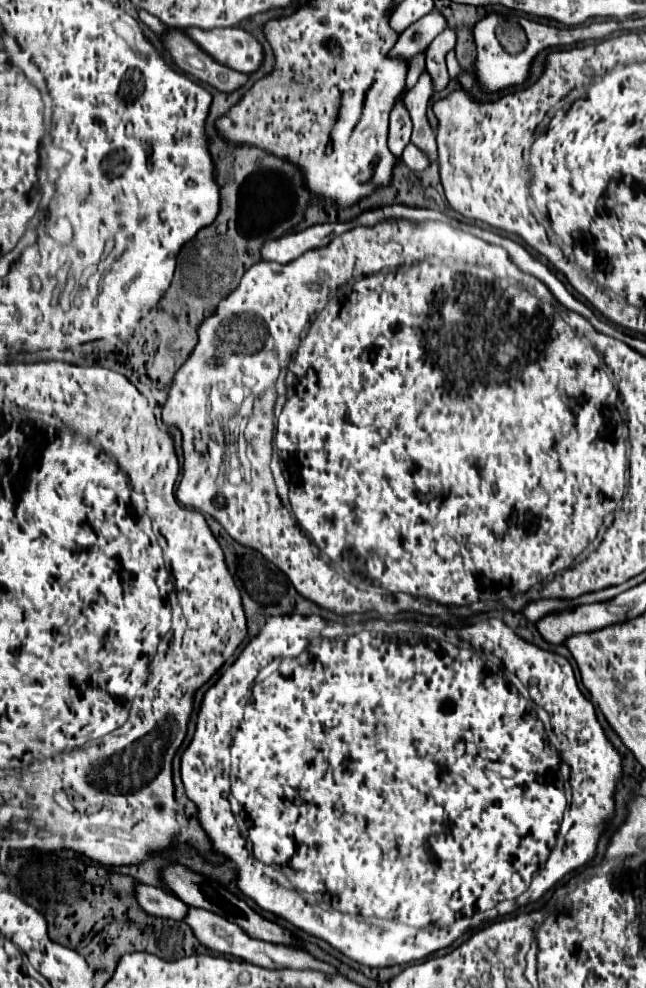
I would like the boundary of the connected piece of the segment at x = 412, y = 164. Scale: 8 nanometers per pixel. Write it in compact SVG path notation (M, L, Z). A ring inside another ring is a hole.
M408 143L406 147L404 147L404 153L402 153L402 163L410 169L410 171L422 171L422 169L426 169L430 163L428 163L428 159L426 159L426 155L420 151L420 149L416 149L412 143Z

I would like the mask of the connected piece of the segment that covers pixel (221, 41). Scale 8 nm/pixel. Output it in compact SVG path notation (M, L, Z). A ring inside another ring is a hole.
M216 27L216 29L186 29L186 35L194 39L210 57L218 63L240 71L254 73L262 67L264 49L262 45L242 27Z

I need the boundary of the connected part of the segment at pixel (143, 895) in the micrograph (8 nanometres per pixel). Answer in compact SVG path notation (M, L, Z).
M136 885L134 899L142 911L146 911L148 915L154 915L154 917L166 917L166 919L180 921L186 913L184 911L186 905L178 897L164 893L156 887L150 887L150 885Z

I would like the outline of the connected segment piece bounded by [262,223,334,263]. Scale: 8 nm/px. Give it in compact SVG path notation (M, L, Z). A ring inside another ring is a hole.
M334 223L312 225L304 231L290 233L278 241L266 241L262 247L262 259L276 263L290 263L300 255L304 255L306 251L328 245L332 239L334 239Z

